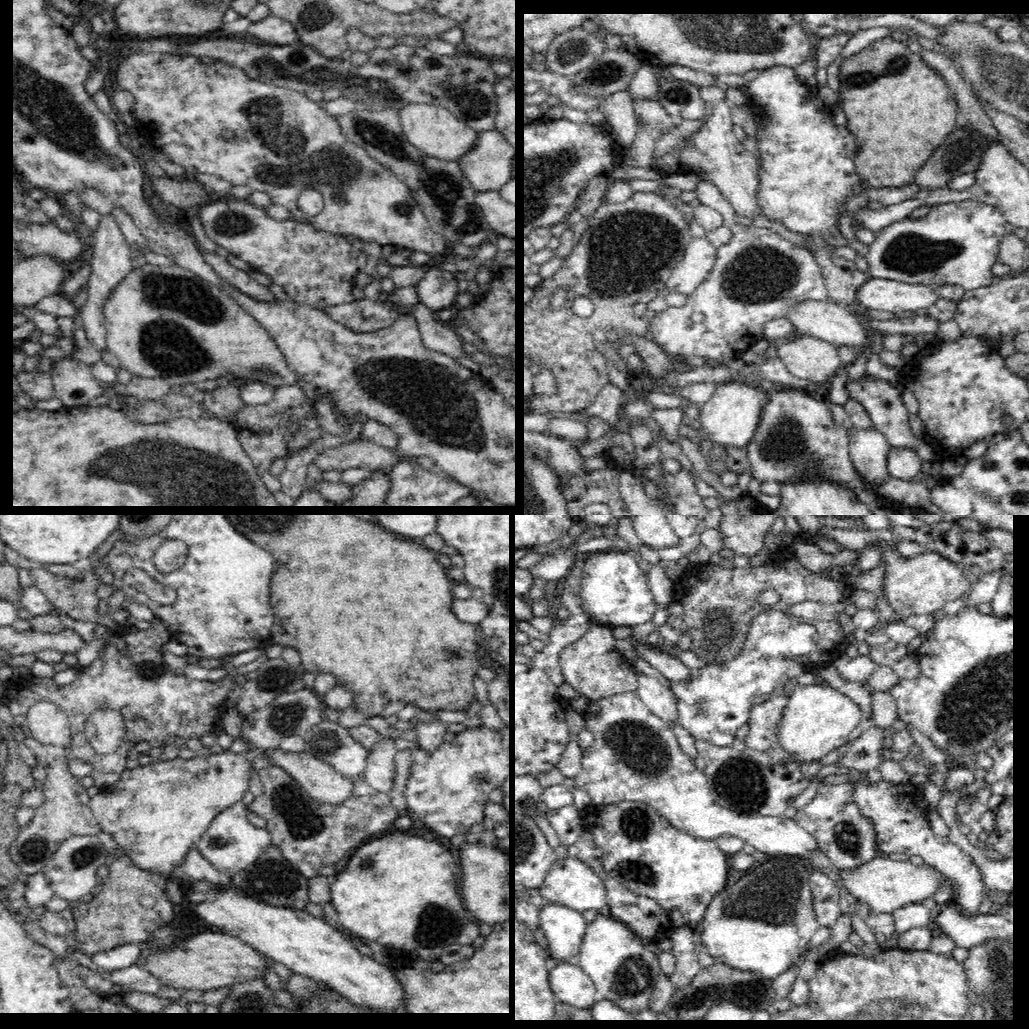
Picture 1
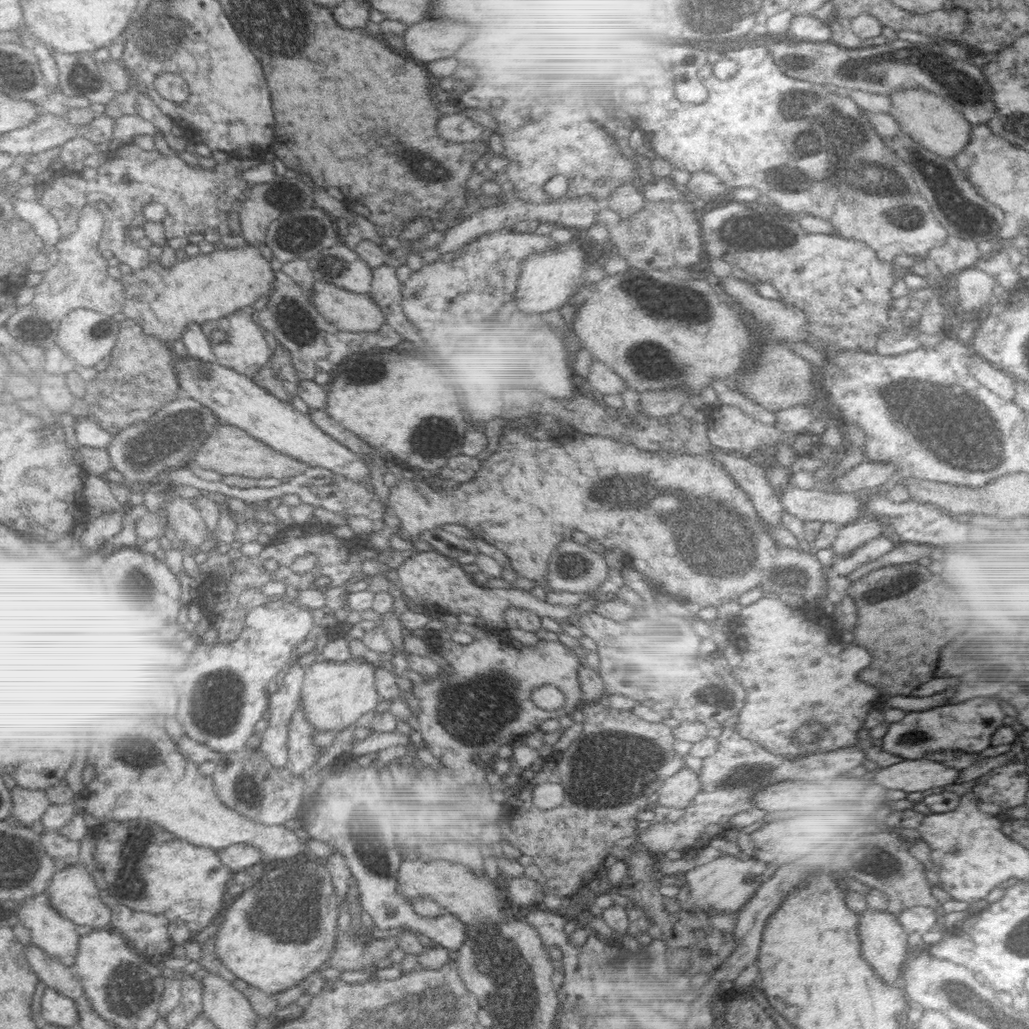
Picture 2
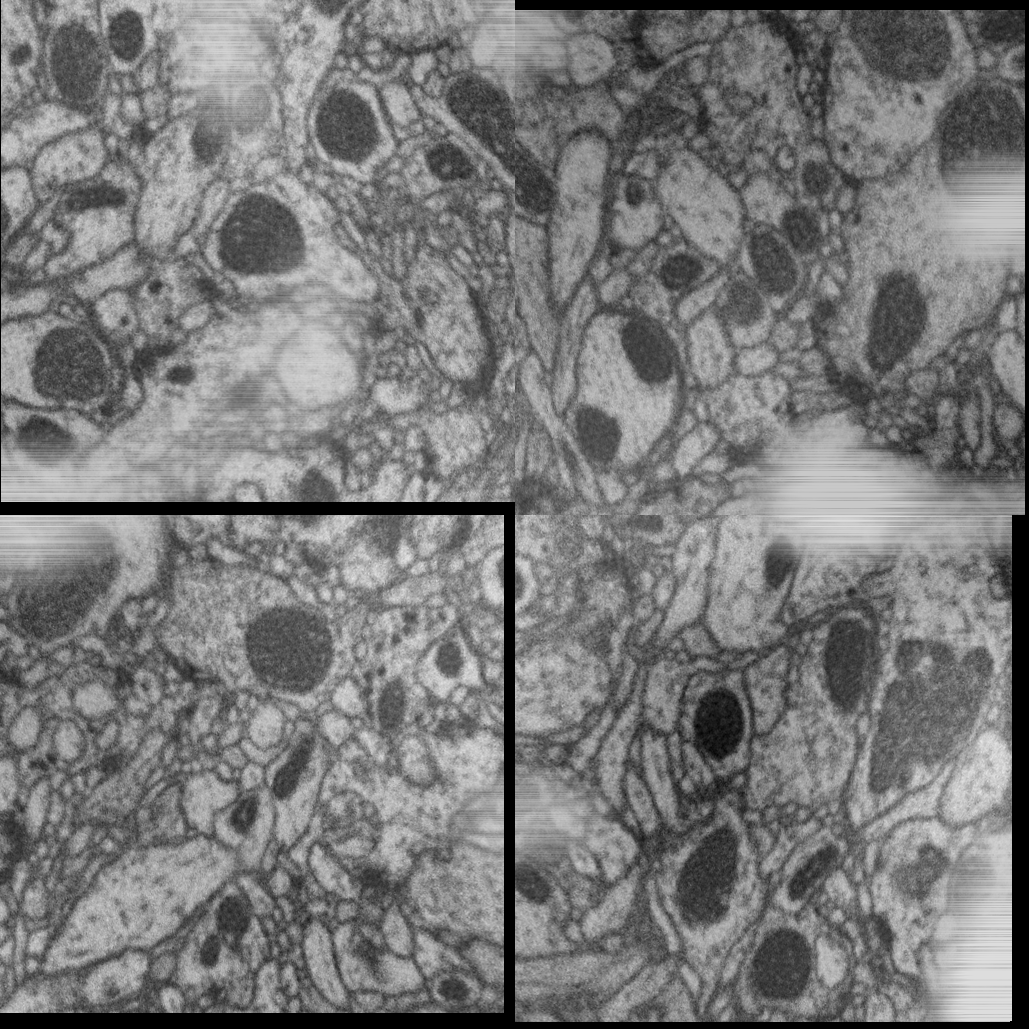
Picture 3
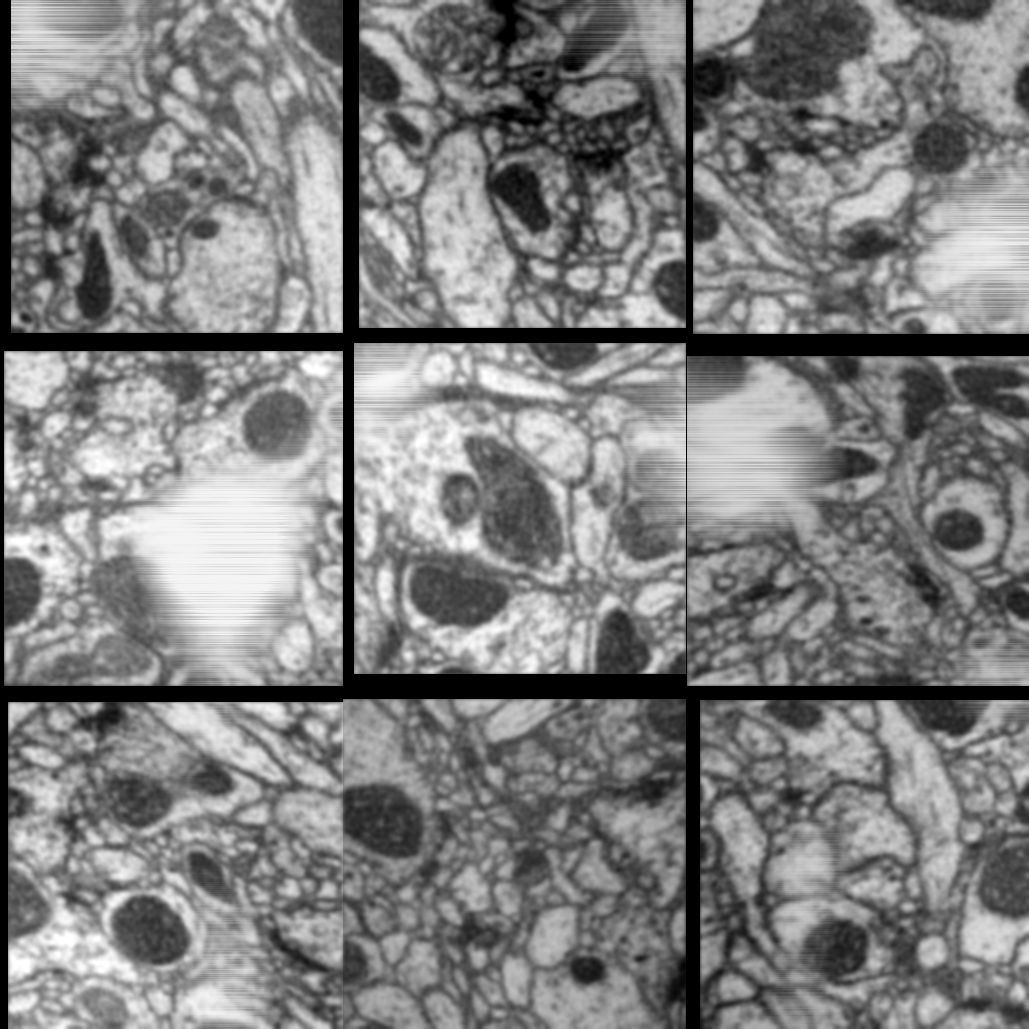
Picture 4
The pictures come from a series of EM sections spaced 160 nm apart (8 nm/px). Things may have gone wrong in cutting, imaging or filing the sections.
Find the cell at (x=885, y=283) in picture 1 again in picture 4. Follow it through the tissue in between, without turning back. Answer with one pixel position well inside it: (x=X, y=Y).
(x=588, y=100)

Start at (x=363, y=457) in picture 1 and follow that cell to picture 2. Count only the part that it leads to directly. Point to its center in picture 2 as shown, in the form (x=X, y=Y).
(x=1011, y=496)

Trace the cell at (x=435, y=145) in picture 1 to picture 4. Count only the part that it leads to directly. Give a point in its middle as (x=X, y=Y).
(x=552, y=441)

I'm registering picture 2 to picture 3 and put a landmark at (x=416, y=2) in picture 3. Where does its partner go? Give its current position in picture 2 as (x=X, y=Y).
(x=30, y=480)

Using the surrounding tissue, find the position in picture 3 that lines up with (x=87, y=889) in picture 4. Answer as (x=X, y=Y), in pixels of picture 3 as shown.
(x=365, y=61)

